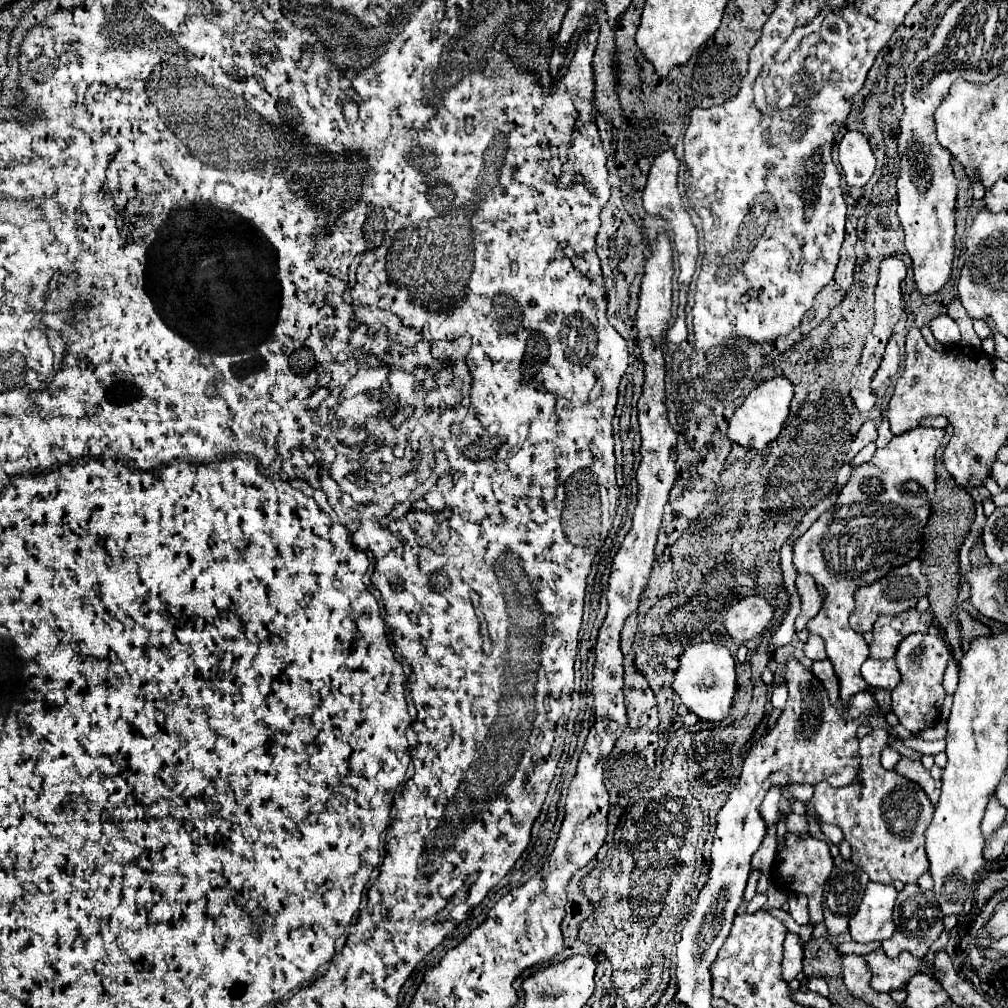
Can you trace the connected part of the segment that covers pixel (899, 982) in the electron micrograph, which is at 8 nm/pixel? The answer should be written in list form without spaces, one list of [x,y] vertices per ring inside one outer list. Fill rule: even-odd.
[[[882,948],[866,954],[864,960],[868,962],[868,968],[872,972],[870,986],[878,992],[892,992],[902,988],[910,980],[910,976],[918,972],[918,966],[922,962],[922,958],[914,958],[908,952],[892,960],[884,954]]]

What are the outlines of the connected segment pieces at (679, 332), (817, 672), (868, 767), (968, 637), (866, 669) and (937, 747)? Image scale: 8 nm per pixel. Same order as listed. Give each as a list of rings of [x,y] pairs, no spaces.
[[[680,296],[680,306],[678,306],[678,316],[672,324],[672,328],[668,330],[668,342],[674,342],[674,344],[680,344],[686,340],[688,336],[688,330],[686,330],[686,322],[684,322],[684,296]]]
[[[818,660],[818,662],[812,664],[810,670],[824,684],[824,688],[828,692],[828,698],[830,698],[830,704],[836,704],[838,702],[838,678],[834,674],[832,662],[830,660]]]
[[[872,730],[860,742],[860,772],[858,772],[856,780],[842,788],[834,788],[828,782],[818,782],[814,786],[814,796],[812,796],[810,804],[820,822],[834,824],[842,830],[844,840],[852,846],[850,862],[854,862],[858,868],[862,868],[870,876],[872,882],[892,884],[892,882],[900,880],[900,882],[908,884],[908,882],[916,882],[928,870],[928,858],[926,858],[926,850],[924,850],[924,846],[926,846],[924,832],[930,826],[934,806],[916,782],[906,780],[904,776],[900,776],[892,770],[884,770],[880,766],[880,752],[887,744],[888,732],[886,730]]]
[[[960,612],[960,624],[962,624],[962,650],[966,652],[970,642],[978,636],[990,636],[990,628],[982,622],[978,622],[976,618],[972,618],[968,612]]]
[[[868,658],[862,668],[862,678],[868,682],[872,688],[882,688],[882,690],[894,690],[900,682],[900,672],[894,664],[894,660],[874,660]]]
[[[910,738],[910,740],[902,740],[906,746],[922,752],[922,754],[938,754],[938,752],[945,752],[946,741],[945,740],[934,740],[934,742],[926,742],[922,738]]]

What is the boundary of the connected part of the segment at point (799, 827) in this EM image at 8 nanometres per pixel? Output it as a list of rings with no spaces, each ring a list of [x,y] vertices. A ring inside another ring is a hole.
[[[790,814],[786,820],[786,826],[788,826],[788,832],[798,832],[798,834],[808,832],[808,820],[806,816],[800,816],[800,814]]]

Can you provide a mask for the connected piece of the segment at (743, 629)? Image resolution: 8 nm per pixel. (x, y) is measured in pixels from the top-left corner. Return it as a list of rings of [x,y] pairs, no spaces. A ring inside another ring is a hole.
[[[746,596],[728,608],[724,616],[726,634],[736,640],[748,640],[762,634],[774,616],[774,606],[764,596]]]

